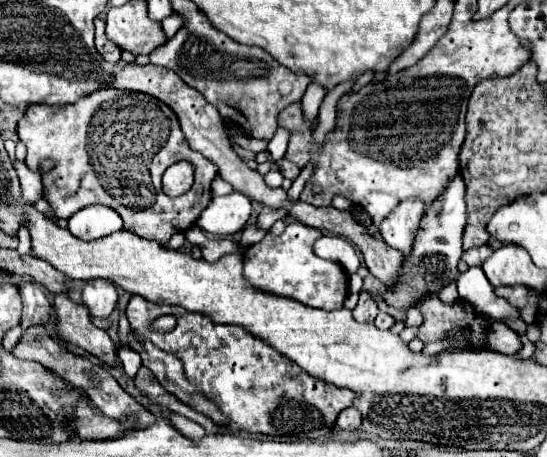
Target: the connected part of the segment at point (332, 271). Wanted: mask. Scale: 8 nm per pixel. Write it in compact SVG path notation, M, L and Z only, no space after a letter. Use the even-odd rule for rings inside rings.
M291 221L279 237L271 237L267 233L261 243L255 243L245 251L245 279L257 289L297 299L309 307L325 311L341 309L347 297L347 273L341 265L319 259L313 253L313 243L319 237L321 231L299 221Z

